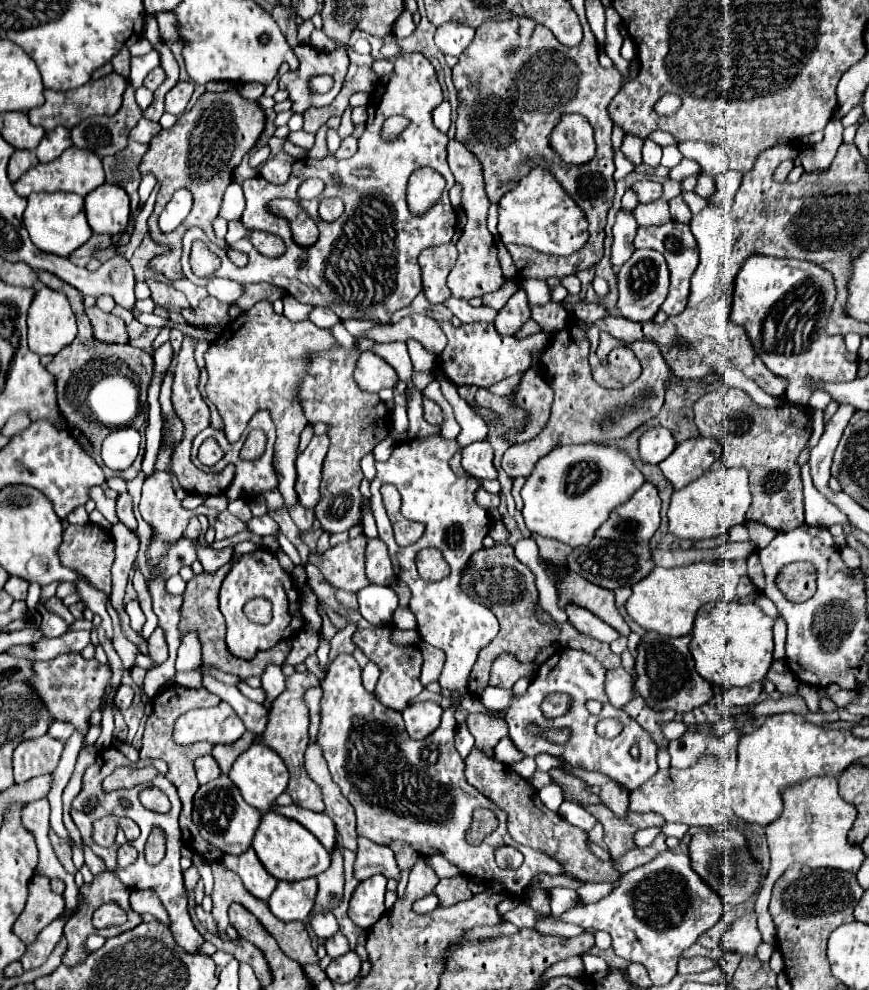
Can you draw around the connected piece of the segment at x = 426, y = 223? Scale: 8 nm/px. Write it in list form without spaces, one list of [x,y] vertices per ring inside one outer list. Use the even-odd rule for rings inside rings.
[[[421,53],[397,55],[393,73],[379,79],[379,83],[385,83],[383,95],[379,101],[371,99],[369,103],[367,127],[365,133],[359,137],[359,151],[353,157],[343,161],[331,159],[329,155],[325,159],[311,159],[311,157],[299,159],[295,161],[293,173],[285,185],[273,185],[263,177],[251,177],[243,181],[241,187],[247,201],[243,211],[243,225],[251,231],[257,229],[257,231],[281,235],[285,239],[287,251],[277,259],[269,259],[263,257],[253,247],[253,243],[245,237],[237,241],[237,251],[247,253],[249,263],[243,269],[239,269],[229,261],[223,249],[219,249],[215,243],[205,239],[207,247],[221,259],[221,267],[213,273],[215,277],[231,279],[237,283],[267,281],[285,289],[299,303],[331,309],[333,313],[337,313],[339,319],[361,319],[361,321],[375,321],[375,323],[389,323],[395,311],[407,307],[421,293],[421,269],[417,263],[419,253],[423,249],[449,243],[457,223],[455,211],[447,195],[455,183],[447,167],[445,147],[449,139],[445,133],[435,129],[431,121],[431,111],[443,101],[443,93],[433,65]],[[391,115],[407,117],[409,125],[397,135],[397,139],[385,141],[381,137],[381,129],[383,129],[383,121],[389,119]],[[363,165],[371,167],[373,175],[367,179],[357,179],[351,171]],[[419,167],[437,169],[445,177],[447,185],[437,205],[433,205],[423,215],[413,215],[407,207],[405,189],[407,189],[407,177],[411,175],[411,171]],[[335,175],[343,185],[353,187],[355,191],[341,191],[335,185],[333,179]],[[309,177],[323,179],[327,183],[327,189],[317,199],[301,201],[297,197],[297,189]],[[277,197],[295,199],[317,221],[319,239],[315,245],[311,245],[315,249],[297,245],[291,239],[289,223],[281,223],[279,217],[267,211],[267,203]],[[323,197],[339,197],[345,201],[345,213],[333,223],[323,221],[317,213],[319,201]]]

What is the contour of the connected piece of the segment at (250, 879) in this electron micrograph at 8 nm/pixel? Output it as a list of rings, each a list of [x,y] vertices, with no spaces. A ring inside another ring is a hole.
[[[247,849],[241,855],[225,855],[225,867],[235,871],[247,891],[261,901],[267,901],[277,887],[277,879],[265,871],[253,849]]]

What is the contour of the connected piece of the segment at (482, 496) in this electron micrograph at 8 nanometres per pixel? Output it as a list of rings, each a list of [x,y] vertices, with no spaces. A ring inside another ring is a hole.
[[[482,487],[476,491],[475,499],[477,504],[485,510],[498,508],[500,504],[500,497],[498,495],[491,494]]]

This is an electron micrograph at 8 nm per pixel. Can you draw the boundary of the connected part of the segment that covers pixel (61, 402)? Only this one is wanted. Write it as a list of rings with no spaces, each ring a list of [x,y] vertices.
[[[81,313],[77,317],[77,325],[79,325],[79,333],[77,333],[77,339],[65,347],[61,353],[57,353],[53,357],[53,361],[47,365],[47,371],[51,375],[57,377],[57,405],[67,421],[67,429],[69,433],[79,441],[79,445],[97,461],[97,465],[103,469],[105,477],[121,477],[125,481],[131,481],[135,479],[139,473],[141,473],[141,466],[143,461],[143,455],[145,453],[145,443],[142,444],[142,455],[137,457],[135,463],[125,469],[125,471],[119,471],[119,473],[113,473],[109,471],[103,461],[101,461],[101,443],[103,439],[109,435],[109,429],[103,429],[103,425],[99,421],[93,419],[93,413],[87,405],[87,395],[91,391],[91,387],[101,381],[103,377],[107,375],[123,375],[123,377],[129,377],[135,387],[139,389],[139,415],[135,417],[135,421],[131,423],[141,435],[145,433],[145,427],[147,427],[147,387],[151,383],[151,375],[153,375],[153,357],[137,347],[131,347],[131,345],[109,345],[109,343],[99,343],[95,341],[93,337],[93,329],[91,329],[91,323],[87,319],[85,313]]]

